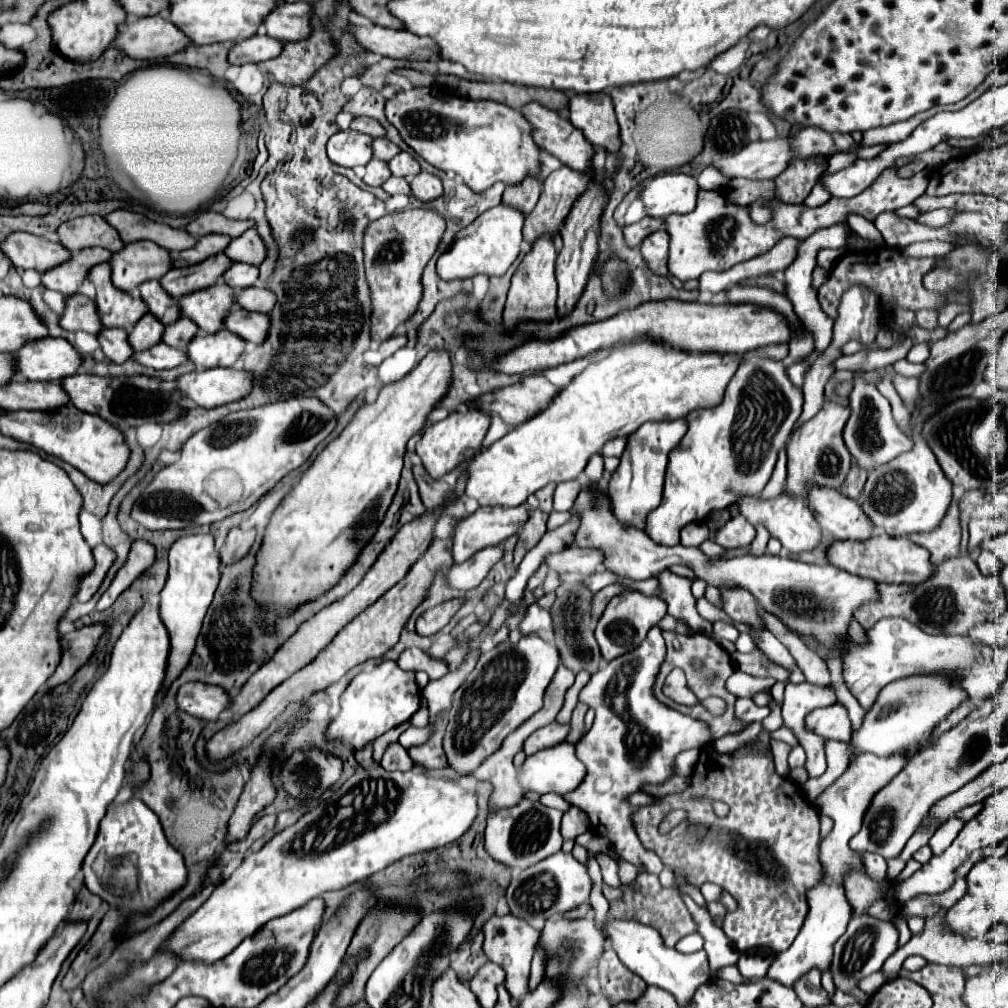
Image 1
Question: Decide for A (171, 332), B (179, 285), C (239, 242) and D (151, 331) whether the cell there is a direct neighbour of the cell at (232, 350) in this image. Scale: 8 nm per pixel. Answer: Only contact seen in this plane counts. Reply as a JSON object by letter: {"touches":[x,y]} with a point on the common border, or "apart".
{"A":{"touches":[189,340]},"B":"apart","C":"apart","D":"apart"}

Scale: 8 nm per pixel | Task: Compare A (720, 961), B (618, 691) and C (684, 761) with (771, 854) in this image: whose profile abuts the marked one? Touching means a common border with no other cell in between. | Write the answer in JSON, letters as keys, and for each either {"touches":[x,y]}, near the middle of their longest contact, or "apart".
{"A":{"touches":[728,938]},"B":{"touches":[643,842]},"C":{"touches":[695,764]}}

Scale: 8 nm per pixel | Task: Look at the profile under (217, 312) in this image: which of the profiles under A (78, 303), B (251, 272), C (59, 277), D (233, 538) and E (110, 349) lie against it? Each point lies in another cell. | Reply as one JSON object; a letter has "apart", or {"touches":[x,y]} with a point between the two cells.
{"A":"apart","B":{"touches":[228,285]},"C":"apart","D":"apart","E":"apart"}

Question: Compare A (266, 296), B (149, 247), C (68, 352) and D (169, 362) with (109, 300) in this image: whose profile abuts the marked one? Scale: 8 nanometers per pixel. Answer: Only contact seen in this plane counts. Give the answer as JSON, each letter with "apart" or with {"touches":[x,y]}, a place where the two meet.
{"A":"apart","B":{"touches":[112,281]},"C":"apart","D":"apart"}

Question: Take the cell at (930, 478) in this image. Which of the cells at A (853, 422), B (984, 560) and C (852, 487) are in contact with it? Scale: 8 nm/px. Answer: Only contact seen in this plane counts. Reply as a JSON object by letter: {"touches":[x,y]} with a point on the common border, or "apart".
{"A":{"touches":[895,456]},"B":"apart","C":{"touches":[863,486]}}

